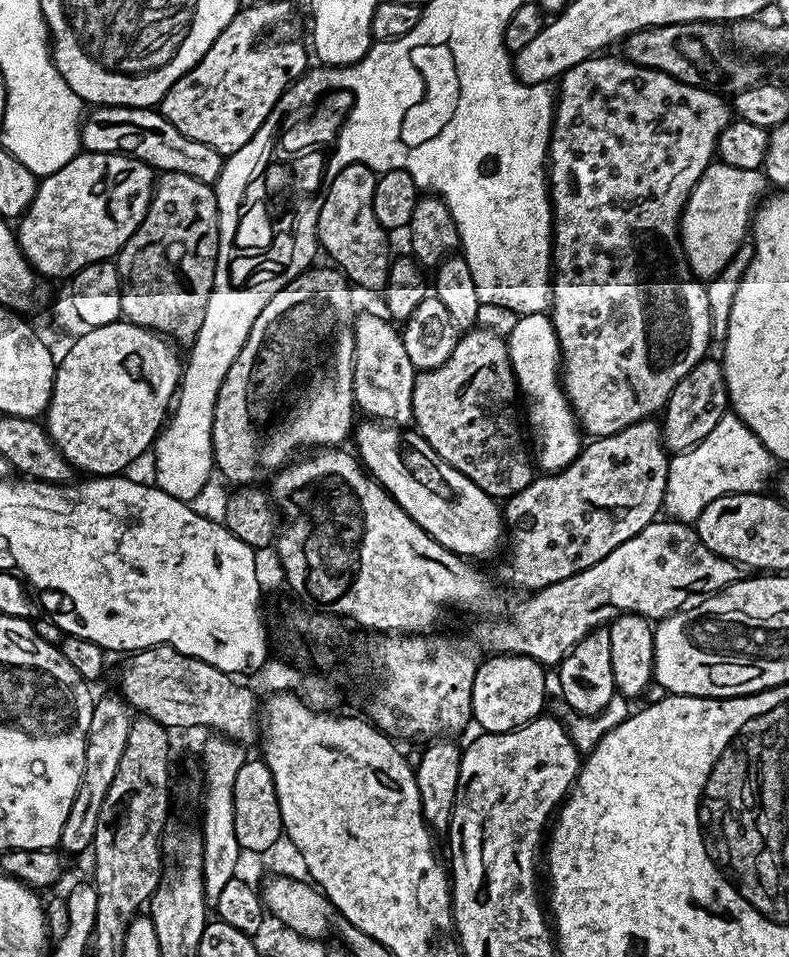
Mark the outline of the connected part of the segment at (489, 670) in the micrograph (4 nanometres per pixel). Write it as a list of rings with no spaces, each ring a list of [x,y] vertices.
[[[492,654],[489,660],[481,659],[476,666],[474,674],[474,686],[472,687],[472,718],[477,729],[485,732],[509,732],[529,724],[537,716],[545,711],[544,691],[548,688],[548,680],[544,677],[545,665],[540,664],[534,658],[525,656],[505,656]]]

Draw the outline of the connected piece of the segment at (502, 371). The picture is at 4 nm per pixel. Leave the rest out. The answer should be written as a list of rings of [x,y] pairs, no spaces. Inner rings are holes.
[[[480,326],[459,337],[453,353],[442,366],[417,375],[412,399],[414,428],[447,464],[466,474],[474,486],[493,498],[507,498],[526,490],[534,479],[534,460],[526,443],[521,417],[520,420],[516,417],[516,400],[518,404],[516,375],[510,362],[508,341],[501,333],[499,336]]]

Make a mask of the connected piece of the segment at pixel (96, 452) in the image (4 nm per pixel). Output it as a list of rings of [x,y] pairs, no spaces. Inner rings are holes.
[[[121,318],[115,320],[112,324],[106,326],[98,326],[81,331],[81,336],[71,341],[68,353],[56,365],[56,377],[54,378],[54,386],[52,387],[52,397],[48,403],[48,411],[46,413],[46,427],[50,438],[54,442],[54,446],[58,446],[58,450],[70,461],[73,469],[84,471],[84,474],[97,476],[115,476],[123,473],[124,468],[128,468],[144,451],[151,449],[155,445],[157,436],[160,435],[161,428],[166,423],[166,417],[169,415],[170,409],[174,404],[174,397],[180,386],[180,374],[182,371],[181,357],[176,357],[172,353],[173,345],[169,343],[165,337],[158,332],[151,332],[148,328],[143,328],[137,324],[129,324],[127,320]]]

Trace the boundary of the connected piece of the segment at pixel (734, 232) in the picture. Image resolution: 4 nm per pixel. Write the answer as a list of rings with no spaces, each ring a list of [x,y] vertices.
[[[713,162],[693,186],[680,216],[680,245],[684,247],[688,268],[697,280],[709,282],[715,279],[745,244],[753,215],[765,195],[764,184],[766,176],[763,171],[738,170]]]

